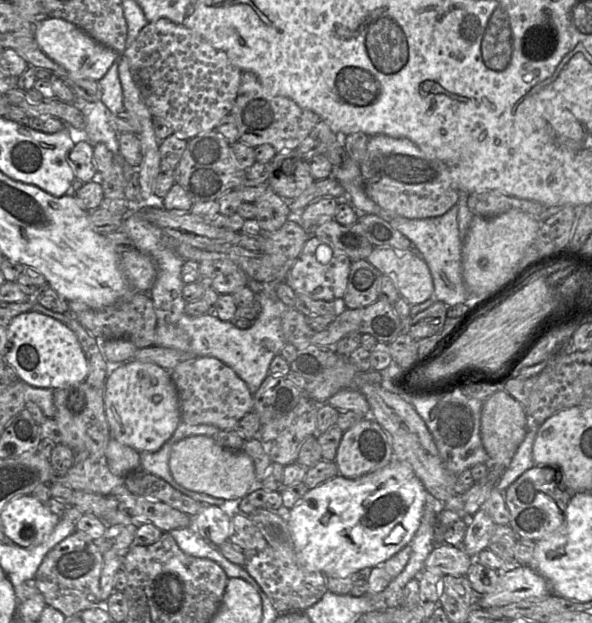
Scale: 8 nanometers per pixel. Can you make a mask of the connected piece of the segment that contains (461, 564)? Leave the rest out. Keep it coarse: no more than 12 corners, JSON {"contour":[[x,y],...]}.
{"contour":[[437,545],[424,569],[466,576],[472,558],[459,546]]}

